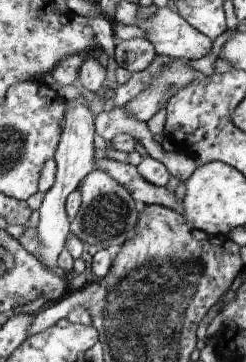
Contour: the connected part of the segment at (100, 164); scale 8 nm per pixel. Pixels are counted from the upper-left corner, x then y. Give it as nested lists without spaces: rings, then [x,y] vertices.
[[[94,158],[94,169],[100,169],[110,178],[121,184],[135,200],[142,206],[162,205],[163,207],[183,213],[182,202],[177,202],[176,196],[170,194],[165,187],[149,185],[136,170],[136,166],[123,164],[110,159],[99,160]]]

